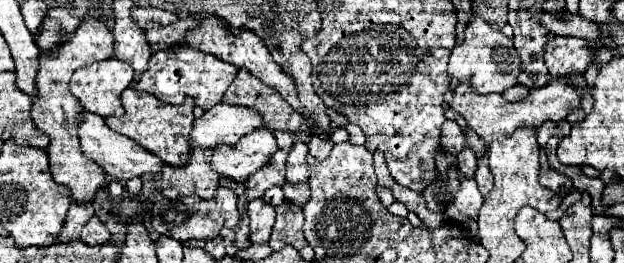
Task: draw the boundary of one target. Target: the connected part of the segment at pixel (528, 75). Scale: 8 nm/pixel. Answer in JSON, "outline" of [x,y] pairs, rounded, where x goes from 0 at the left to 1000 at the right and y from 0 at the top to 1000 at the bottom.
{"outline":[[[814,68],[824,106],[824,175],[830,190],[837,266],[830,281],[830,319],[843,335],[869,335],[878,319],[878,259],[872,251],[872,167],[878,152],[878,114],[862,68]]]}

